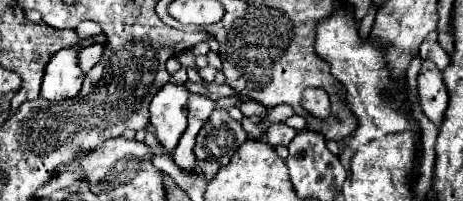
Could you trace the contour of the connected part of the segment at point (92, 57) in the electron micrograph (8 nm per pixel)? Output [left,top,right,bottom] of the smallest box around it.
[79,43,105,73]

